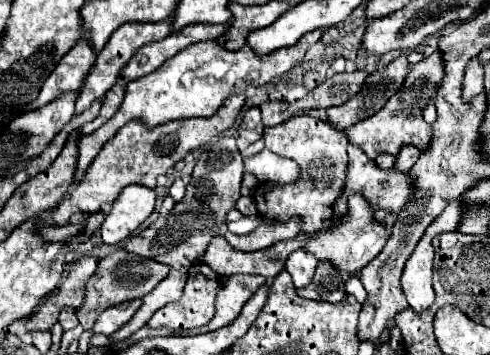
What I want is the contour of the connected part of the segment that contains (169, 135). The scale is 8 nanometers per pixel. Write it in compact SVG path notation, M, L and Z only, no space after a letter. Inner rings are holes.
M240 92L238 96L230 96L230 100L226 100L226 104L222 104L222 108L218 108L218 112L206 120L172 120L170 124L162 124L158 128L146 128L146 124L142 124L140 120L130 120L120 132L116 132L116 136L110 142L104 144L100 154L92 160L90 168L86 170L84 178L72 188L70 196L62 198L62 204L58 204L54 212L44 216L44 222L68 224L70 216L90 216L94 212L108 214L112 202L128 184L156 188L158 176L166 174L178 160L184 160L188 152L198 150L212 136L230 130L244 102L246 94Z

